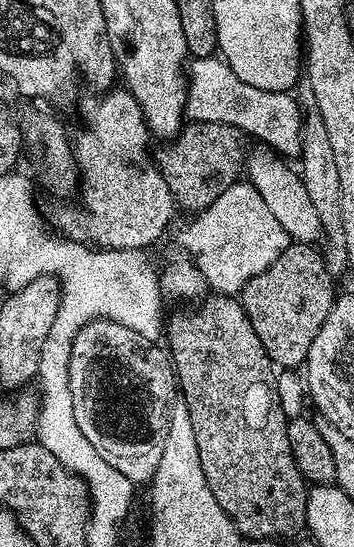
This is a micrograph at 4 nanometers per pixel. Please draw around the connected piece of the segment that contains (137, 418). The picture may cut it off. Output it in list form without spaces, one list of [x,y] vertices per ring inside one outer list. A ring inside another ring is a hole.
[[[89,321],[73,340],[72,353],[69,355],[69,387],[76,427],[83,432],[96,453],[103,456],[107,463],[112,463],[112,467],[116,467],[116,471],[120,471],[120,475],[124,475],[129,481],[149,482],[156,467],[160,467],[160,455],[164,455],[170,408],[176,399],[174,367],[167,350],[161,344],[132,331],[132,327],[120,321]],[[110,397],[118,404],[118,429],[110,429]]]

